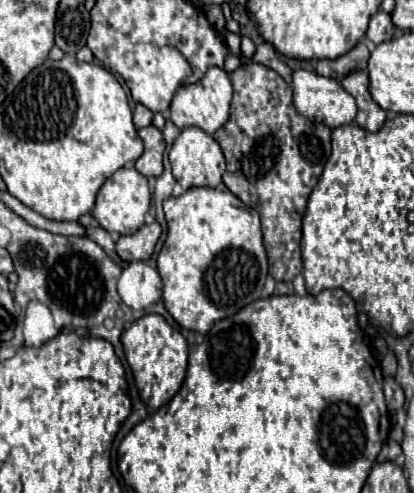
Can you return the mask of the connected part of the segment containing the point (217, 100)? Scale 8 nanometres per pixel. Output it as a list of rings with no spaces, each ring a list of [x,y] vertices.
[[[211,66],[205,76],[195,82],[195,84],[187,84],[187,86],[179,86],[175,90],[175,96],[171,100],[171,120],[177,128],[189,128],[189,126],[197,126],[201,130],[205,130],[207,134],[213,134],[215,130],[219,130],[227,118],[229,118],[229,102],[231,102],[231,80],[229,74],[219,68],[219,66]]]

